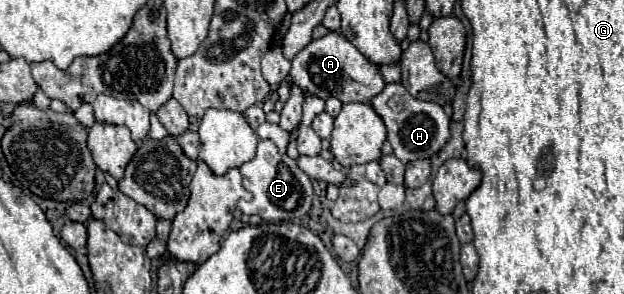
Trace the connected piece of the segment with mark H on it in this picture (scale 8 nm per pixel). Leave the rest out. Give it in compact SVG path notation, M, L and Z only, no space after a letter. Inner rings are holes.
M401 82L395 84L387 84L383 88L381 94L377 94L371 100L371 106L375 108L375 112L383 118L385 126L387 126L387 136L389 142L393 146L393 154L403 162L413 162L419 158L431 158L433 154L437 154L451 138L451 130L449 130L449 116L443 112L441 106L437 106L435 102L421 102L417 98L413 98L405 86L401 86Z

